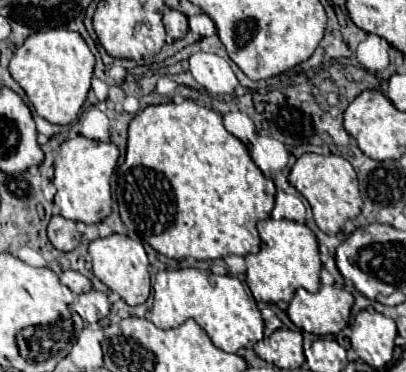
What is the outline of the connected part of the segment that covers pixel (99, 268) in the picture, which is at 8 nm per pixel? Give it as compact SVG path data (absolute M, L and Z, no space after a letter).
M109 235L105 239L95 239L89 243L89 255L93 263L93 275L101 279L111 291L119 293L127 305L139 305L145 303L149 293L151 293L151 279L147 271L147 261L145 261L145 251L139 241L133 241L127 235Z

